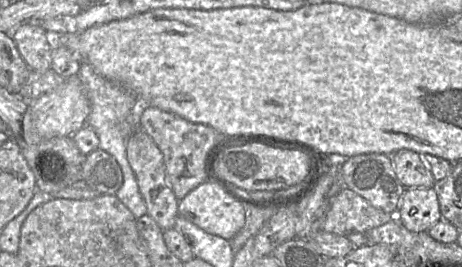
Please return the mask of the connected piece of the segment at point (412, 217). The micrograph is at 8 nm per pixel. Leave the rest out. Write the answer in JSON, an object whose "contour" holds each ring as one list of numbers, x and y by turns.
{"contour":[[433,187,407,188,401,200,400,213,408,230,428,231,442,217,436,190]]}

